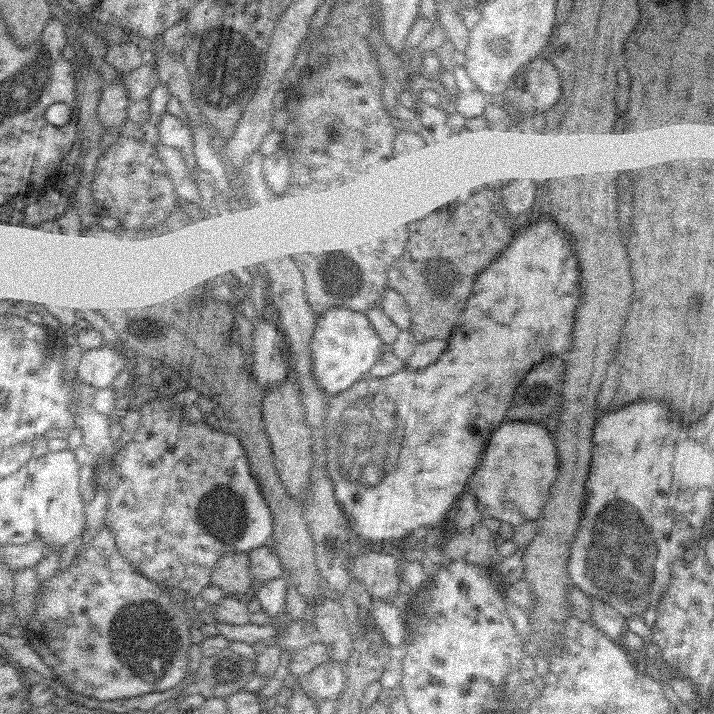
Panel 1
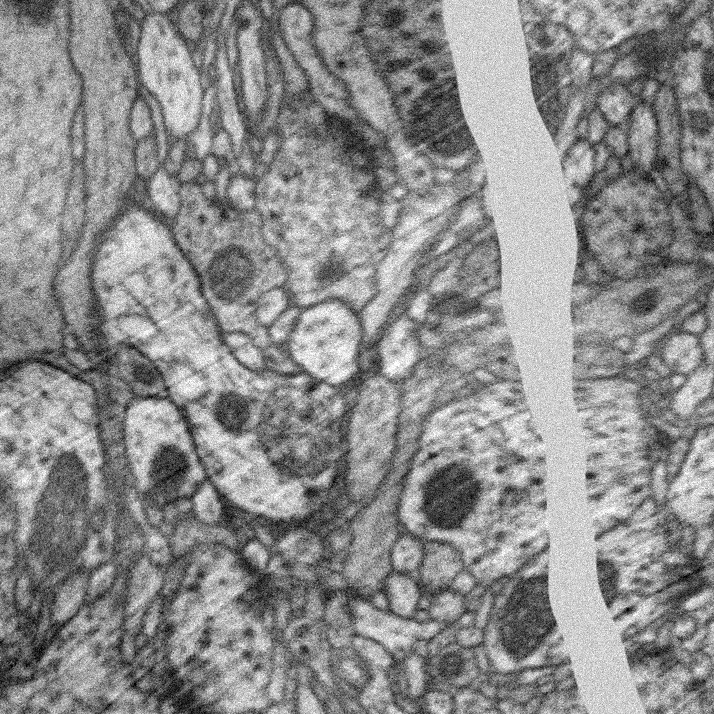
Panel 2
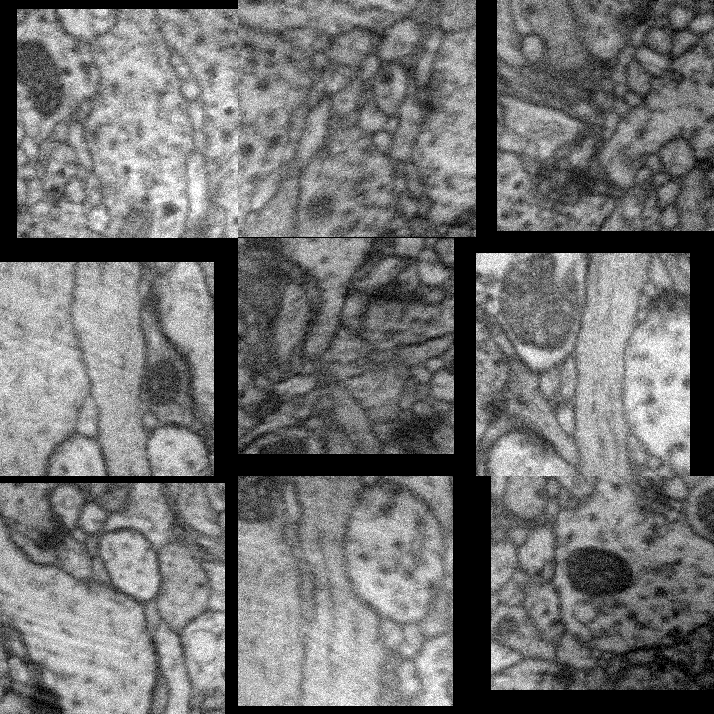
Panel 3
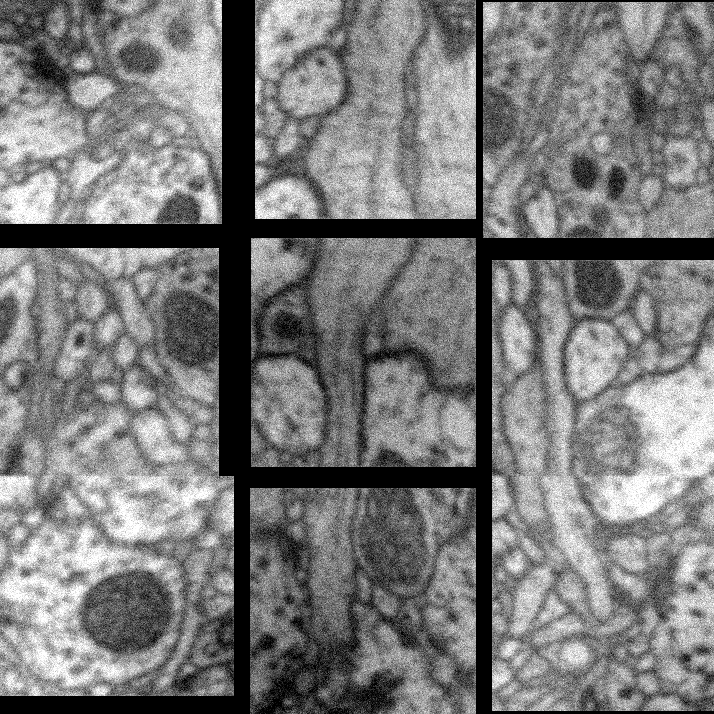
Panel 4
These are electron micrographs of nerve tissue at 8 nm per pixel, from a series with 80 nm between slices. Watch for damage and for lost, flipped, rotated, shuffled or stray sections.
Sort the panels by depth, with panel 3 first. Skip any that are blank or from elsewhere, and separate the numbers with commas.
3, 4, 1, 2

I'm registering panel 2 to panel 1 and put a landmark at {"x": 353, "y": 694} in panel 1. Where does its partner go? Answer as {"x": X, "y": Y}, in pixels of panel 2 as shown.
{"x": 326, "y": 674}

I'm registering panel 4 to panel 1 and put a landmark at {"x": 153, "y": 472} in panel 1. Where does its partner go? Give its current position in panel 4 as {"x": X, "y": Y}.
{"x": 127, "y": 187}

